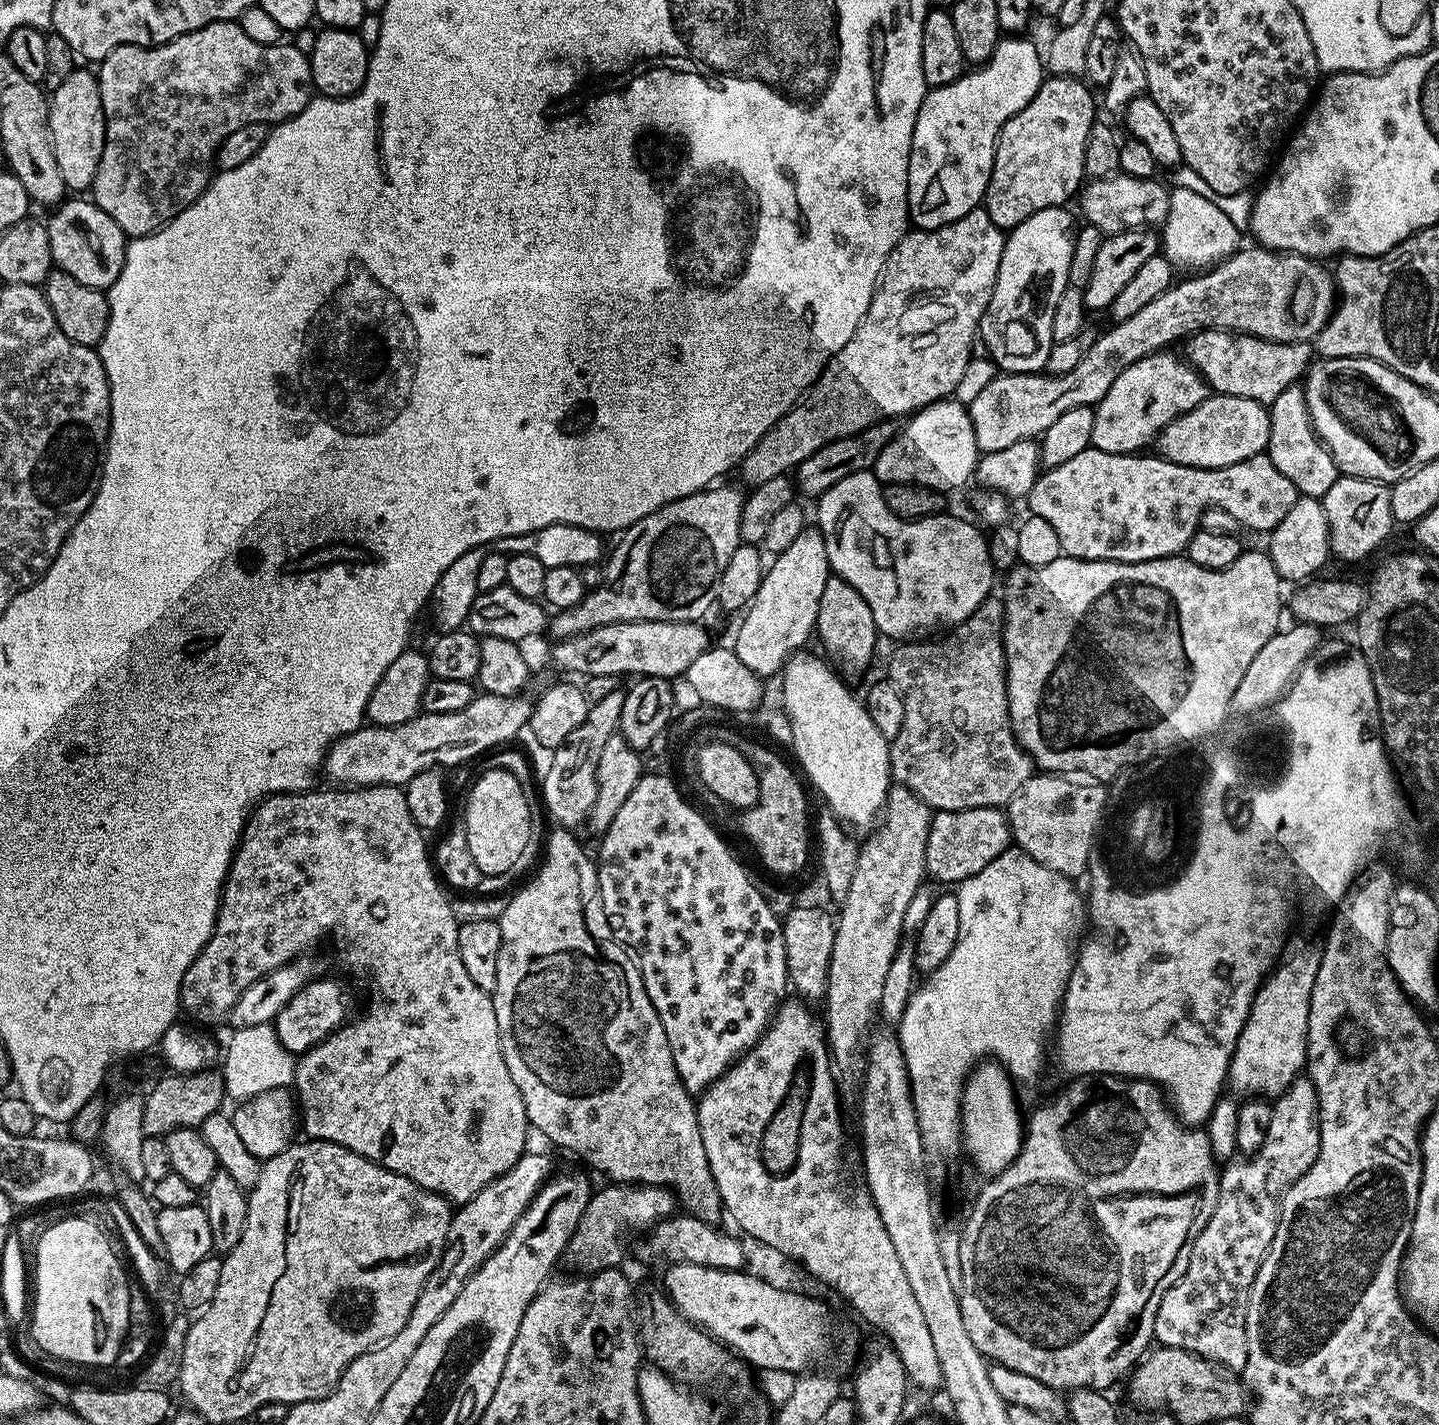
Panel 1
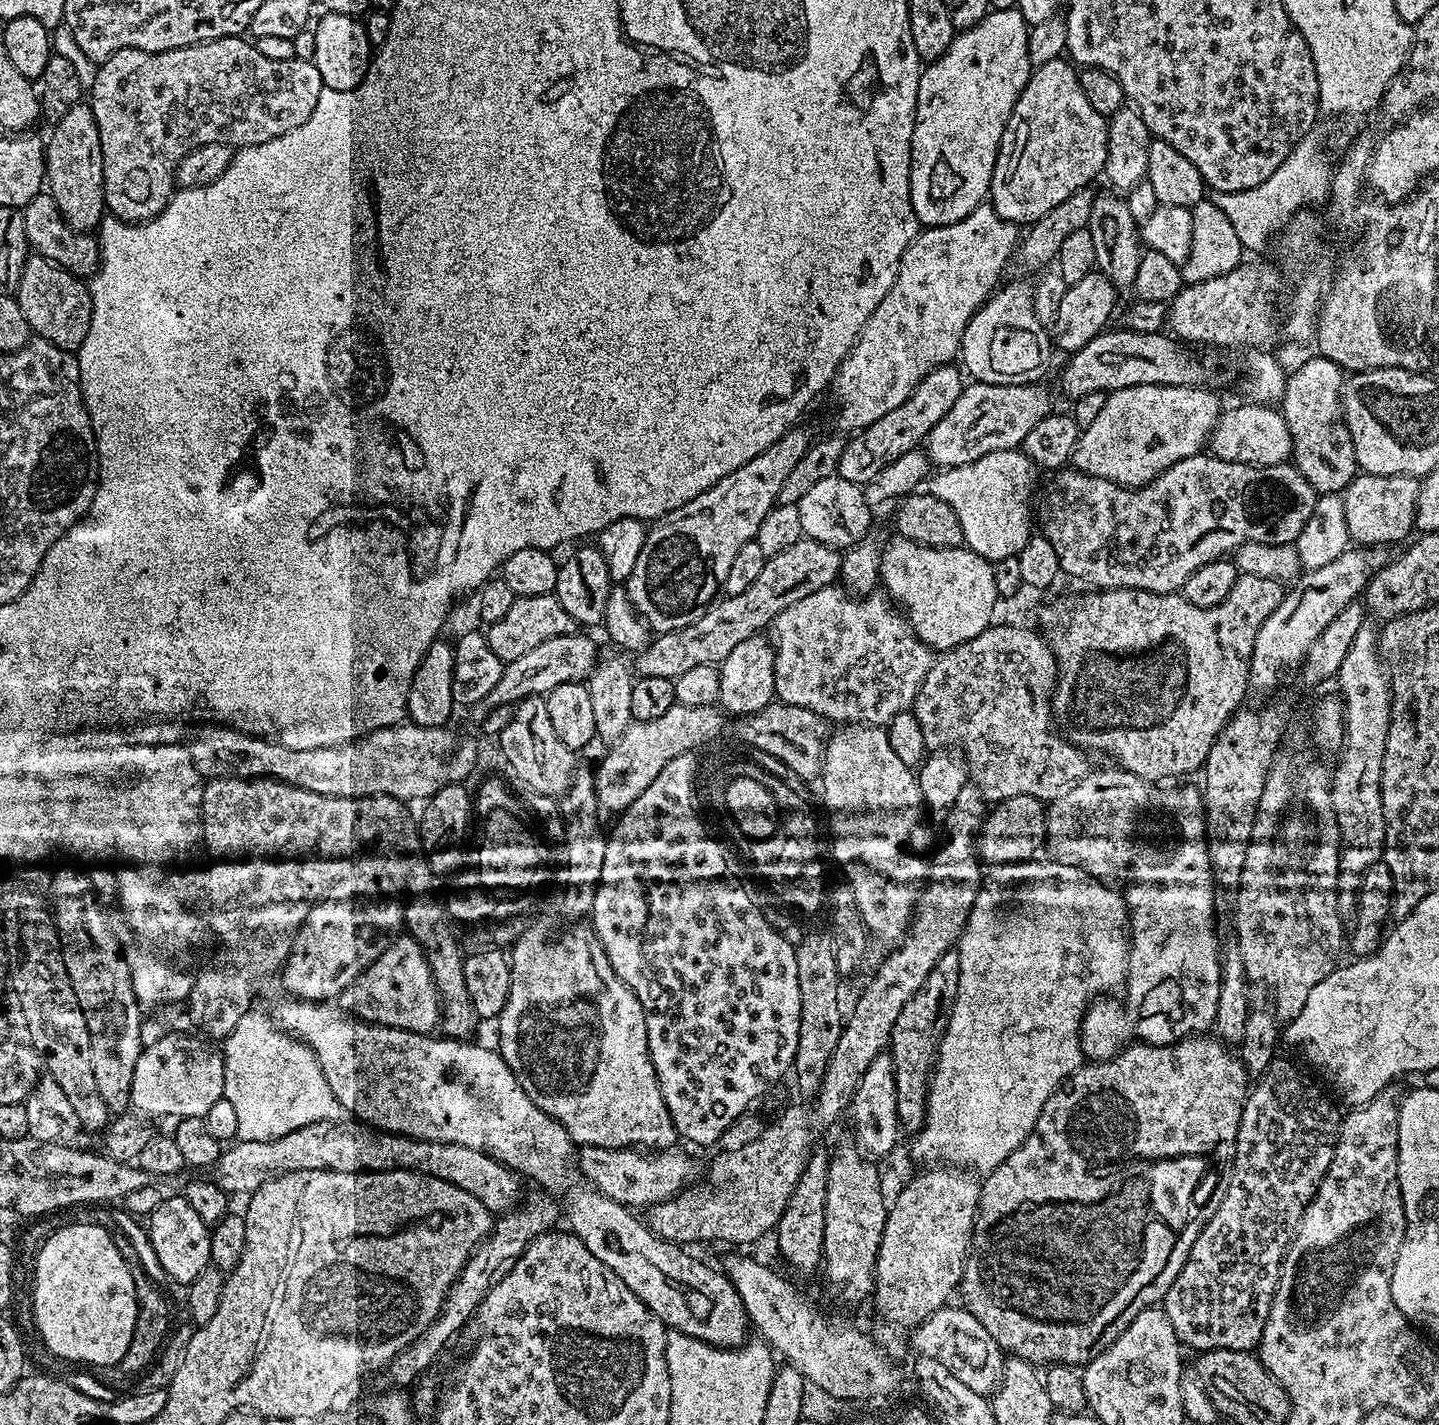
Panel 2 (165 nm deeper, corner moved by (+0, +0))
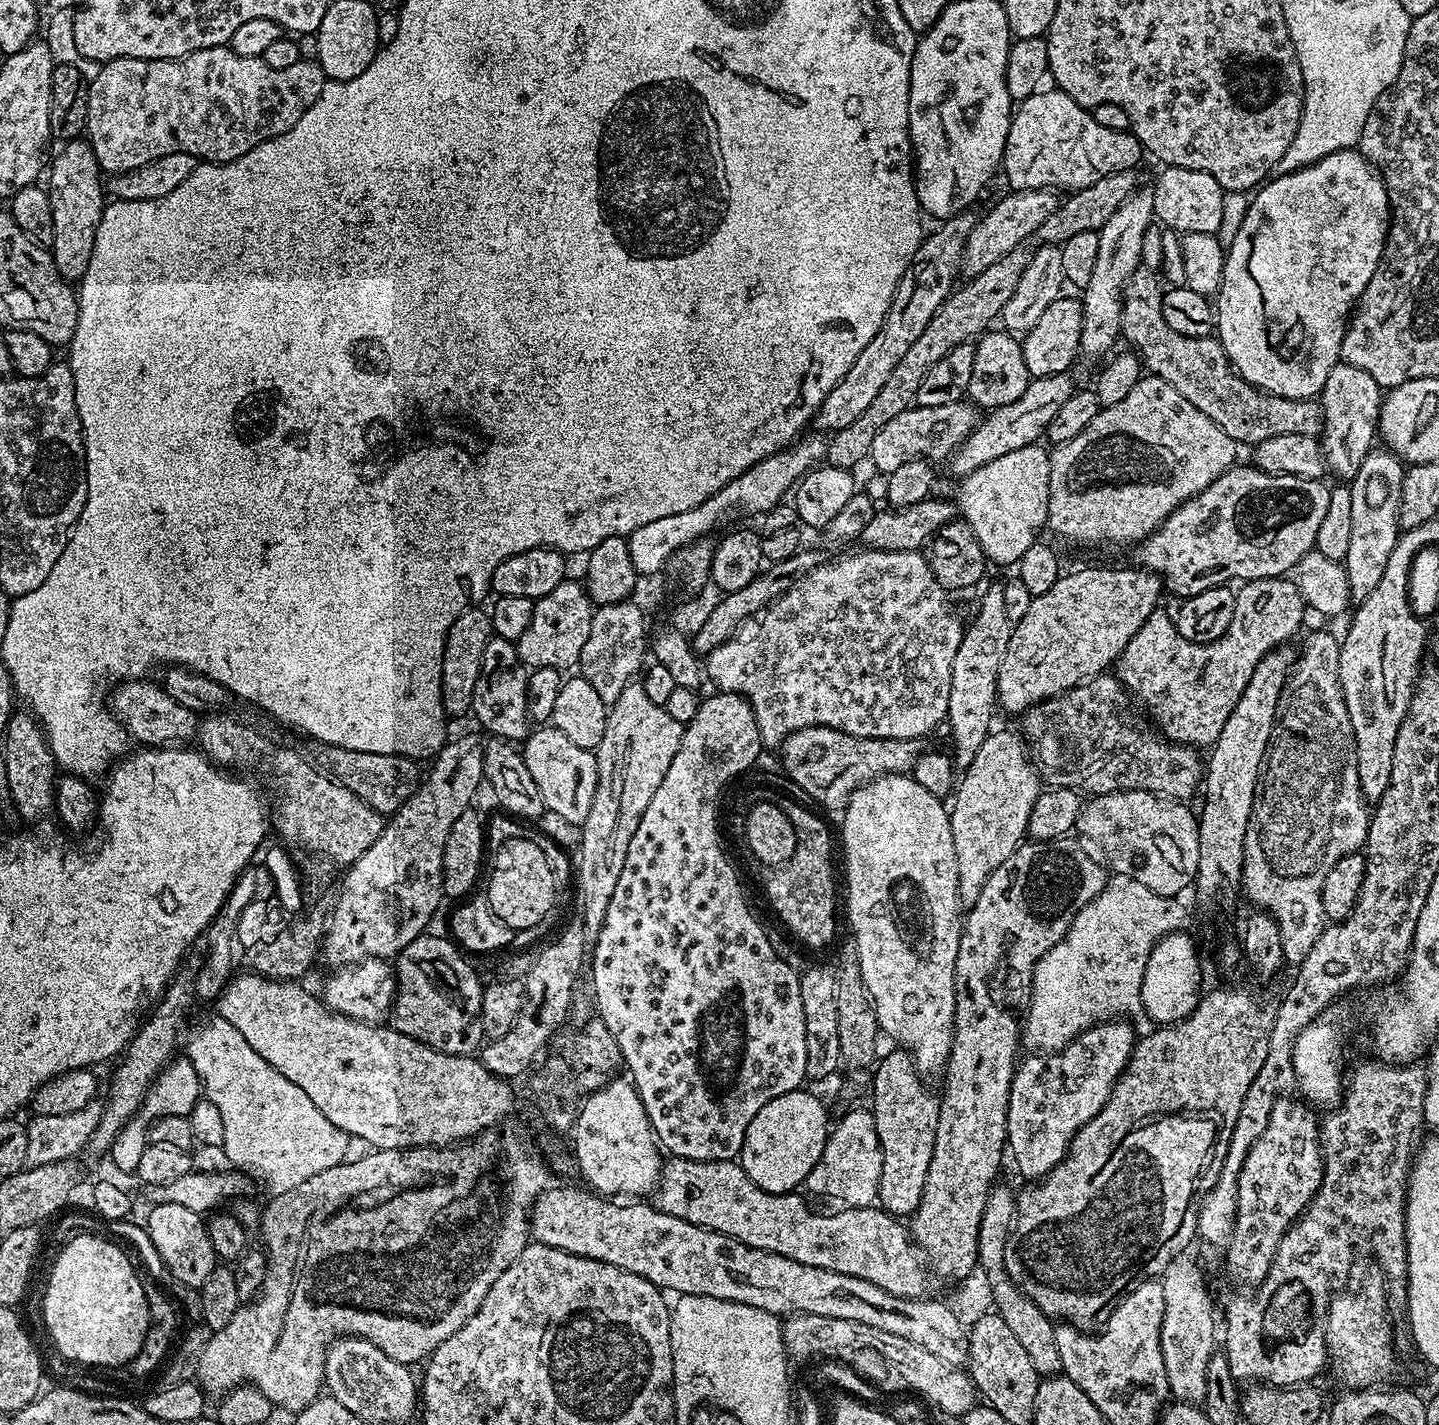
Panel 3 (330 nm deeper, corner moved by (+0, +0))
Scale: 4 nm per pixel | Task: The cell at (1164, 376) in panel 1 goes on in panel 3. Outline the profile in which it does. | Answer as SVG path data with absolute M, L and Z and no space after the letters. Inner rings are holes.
M1151 374L1145 375L1138 382L1138 386L1134 386L1134 390L1130 390L1130 394L1126 394L1126 398L1122 398L1122 402L1114 402L1114 406L1109 408L1101 407L1094 422L1090 422L1090 426L1086 426L1086 430L1082 430L1082 434L1078 434L1078 438L1070 438L1070 442L1057 444L1051 449L1047 531L1057 532L1062 539L1069 540L1072 544L1135 545L1141 540L1145 540L1151 532L1155 532L1161 522L1179 504L1186 503L1191 496L1196 496L1202 490L1206 490L1206 486L1210 486L1210 482L1214 482L1223 472L1227 472L1229 468L1233 467L1237 463L1236 451L1238 451L1238 445L1235 440L1229 438L1226 430L1222 430L1210 418L1206 418L1206 414L1202 414L1202 410L1198 410L1198 406L1190 406L1190 402L1186 402L1186 398L1182 398L1182 394L1178 394L1178 390L1174 390L1174 386L1170 386L1170 382L1162 382L1162 378Z

